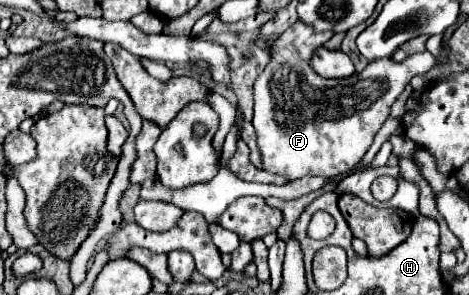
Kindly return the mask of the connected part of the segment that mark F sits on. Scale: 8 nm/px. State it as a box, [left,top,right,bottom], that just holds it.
[253,21,437,181]

